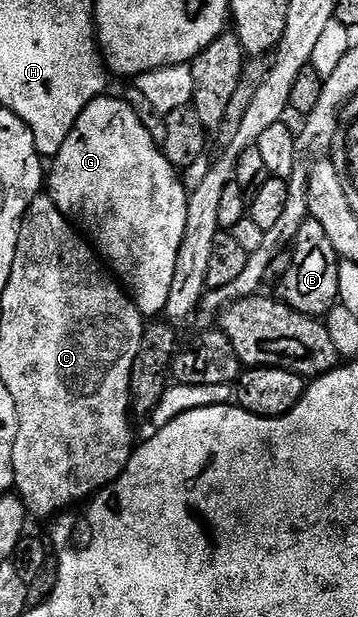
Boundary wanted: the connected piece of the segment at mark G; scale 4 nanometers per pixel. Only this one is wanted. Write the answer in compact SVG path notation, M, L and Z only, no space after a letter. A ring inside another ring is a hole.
M105 93L99 99L90 101L90 105L86 105L86 109L82 109L78 121L74 121L74 129L70 129L70 137L66 137L62 149L53 158L53 171L46 175L46 191L52 196L54 205L58 205L58 209L63 215L91 240L95 250L102 256L103 262L115 272L119 282L130 292L141 315L160 317L163 316L166 300L170 297L170 284L174 282L174 265L178 265L178 249L182 249L182 237L186 233L189 192L186 190L177 168L172 167L168 158L165 157L161 144L155 143L150 137L150 133L146 133L146 125L142 125L142 121L138 121L138 113L134 113L132 106L123 97L111 99L110 96L111 94Z

